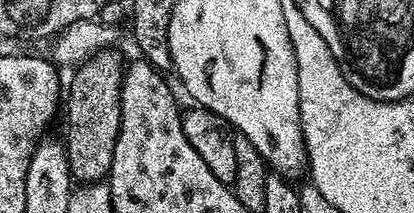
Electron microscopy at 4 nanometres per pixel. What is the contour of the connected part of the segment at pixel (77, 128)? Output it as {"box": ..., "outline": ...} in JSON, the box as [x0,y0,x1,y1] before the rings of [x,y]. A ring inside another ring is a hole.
{"box":[63,50,126,184],"outline":[[[101,50],[91,56],[72,71],[73,79],[67,82],[67,93],[63,98],[63,145],[69,174],[77,184],[108,179],[111,160],[115,160],[115,140],[119,140],[121,123],[121,85],[126,68],[117,50]]]}

